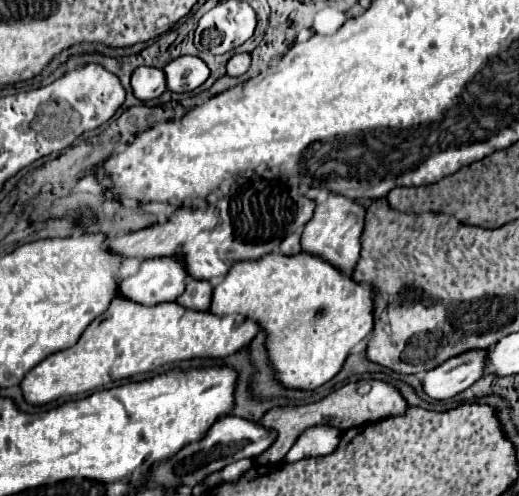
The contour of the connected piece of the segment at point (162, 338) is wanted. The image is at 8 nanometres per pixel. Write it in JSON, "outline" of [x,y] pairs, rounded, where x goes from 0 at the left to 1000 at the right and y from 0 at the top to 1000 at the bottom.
{"outline":[[[222,601],[210,621],[164,661],[145,698],[106,710],[48,754],[40,770],[44,802],[64,819],[83,819],[121,798],[160,794],[233,762],[299,746],[314,734],[372,722],[430,726],[476,698],[495,665],[487,645],[453,645],[445,637],[422,641],[407,629],[345,621],[341,609],[272,617],[241,601]]]}

